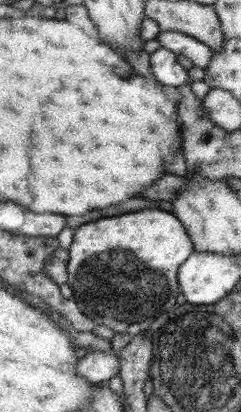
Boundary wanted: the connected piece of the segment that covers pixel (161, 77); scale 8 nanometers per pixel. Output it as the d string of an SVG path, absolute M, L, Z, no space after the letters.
M159 47L149 54L149 65L154 78L167 87L179 88L190 82L187 70L176 62L176 55L169 49Z

